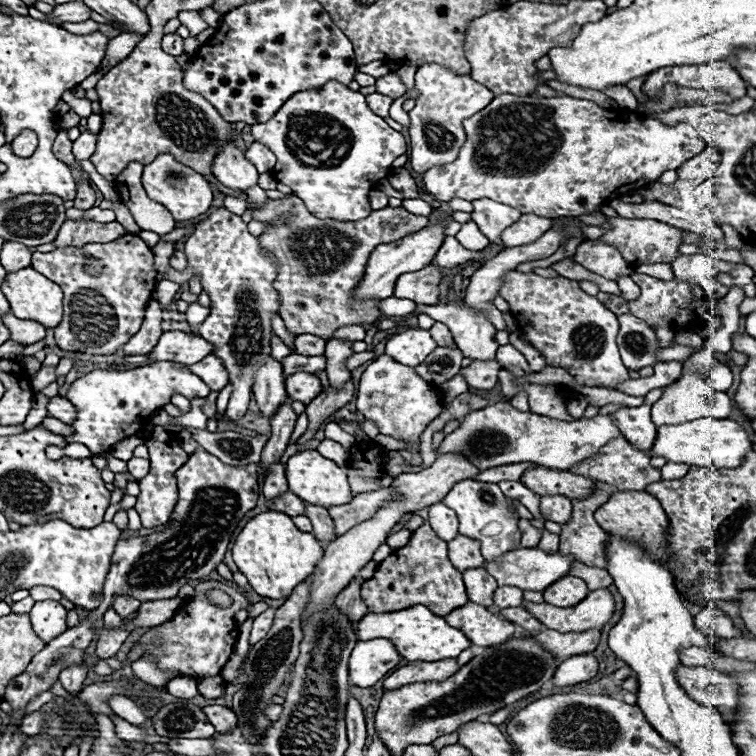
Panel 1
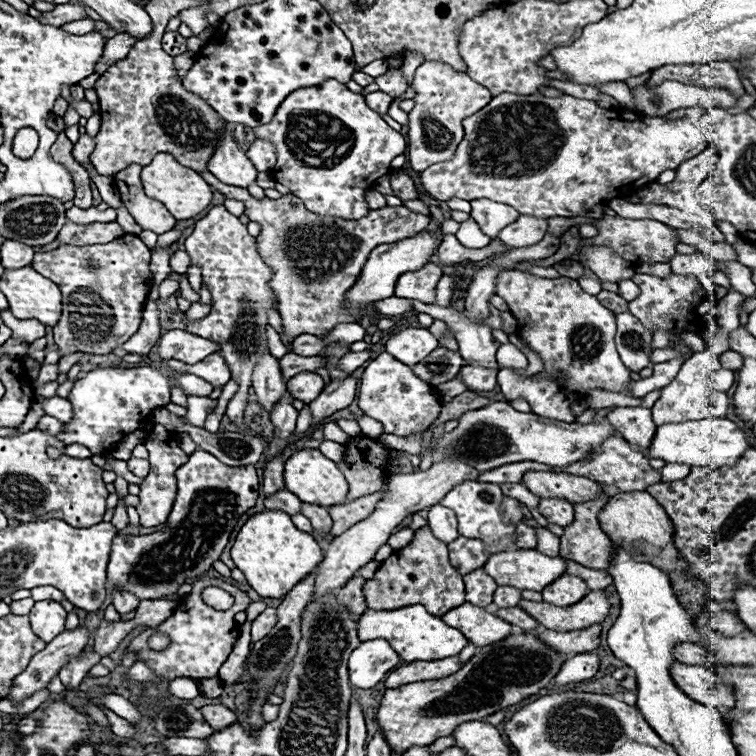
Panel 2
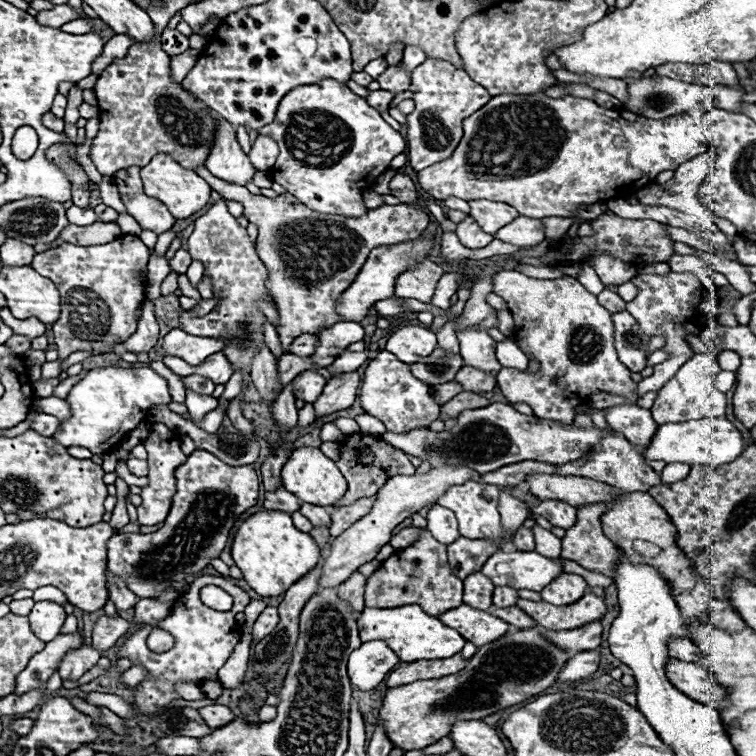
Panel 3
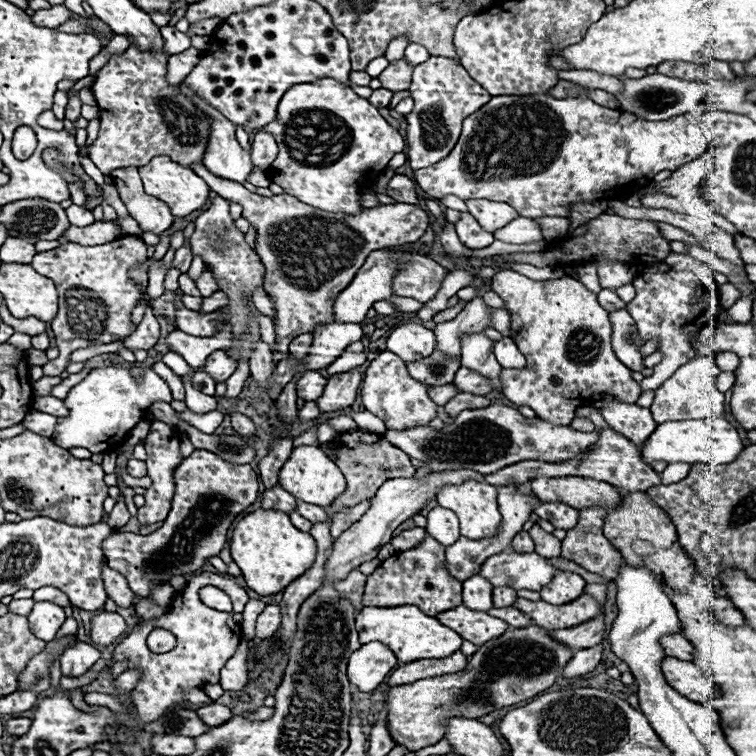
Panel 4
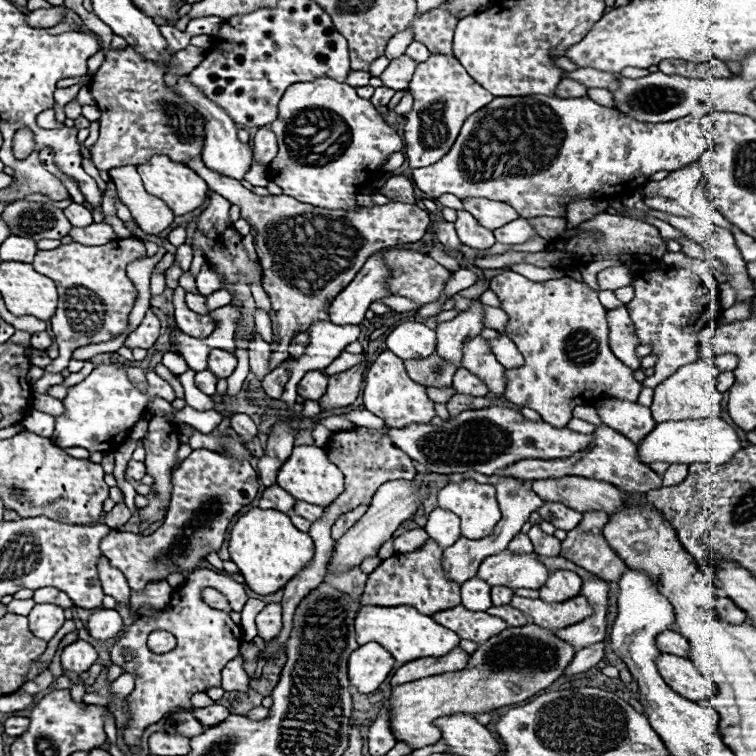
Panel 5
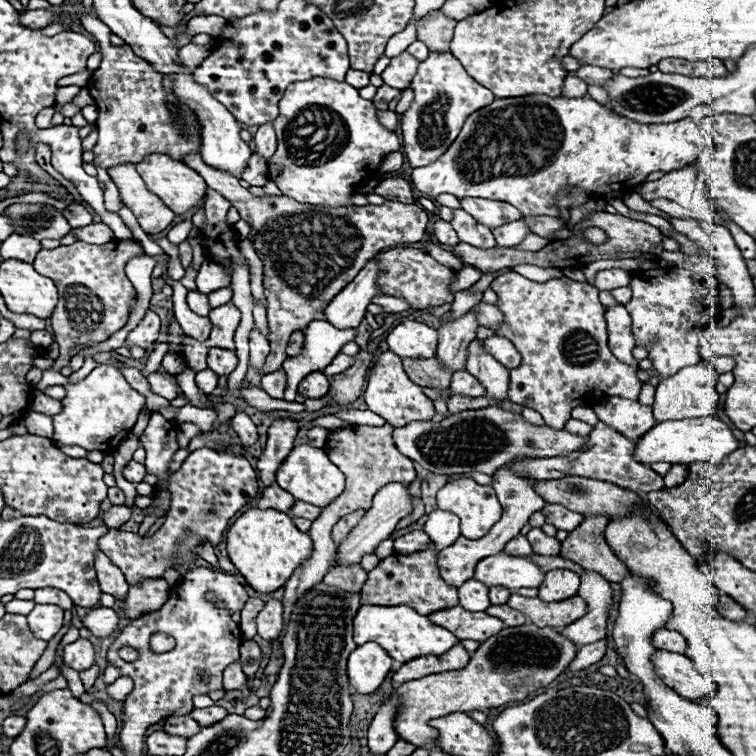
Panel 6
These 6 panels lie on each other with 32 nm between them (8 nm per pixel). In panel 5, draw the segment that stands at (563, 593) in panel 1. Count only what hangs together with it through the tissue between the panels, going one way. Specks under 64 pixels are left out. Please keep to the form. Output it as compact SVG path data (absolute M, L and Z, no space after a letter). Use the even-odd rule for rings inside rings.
M554 570L550 572L546 584L542 586L540 598L544 602L564 602L580 594L582 578L570 570Z

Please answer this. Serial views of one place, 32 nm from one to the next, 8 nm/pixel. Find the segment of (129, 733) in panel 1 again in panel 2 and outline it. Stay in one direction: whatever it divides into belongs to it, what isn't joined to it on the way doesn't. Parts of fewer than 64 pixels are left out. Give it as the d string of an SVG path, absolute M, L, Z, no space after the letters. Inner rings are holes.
M104 710L104 714L106 714L106 718L108 718L110 726L112 726L112 732L114 732L116 736L122 736L122 738L132 738L132 736L136 734L134 726L130 726L124 718L116 716L116 714L114 714L114 712L110 712L110 710Z

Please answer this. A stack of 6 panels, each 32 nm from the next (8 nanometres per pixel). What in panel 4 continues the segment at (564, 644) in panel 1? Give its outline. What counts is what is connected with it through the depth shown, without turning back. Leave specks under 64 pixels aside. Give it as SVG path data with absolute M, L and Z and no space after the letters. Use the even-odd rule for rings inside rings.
M600 612L598 616L586 620L578 626L554 630L554 632L550 632L550 636L554 636L558 642L570 646L576 652L578 652L578 648L592 648L594 644L600 644L604 638L604 612Z

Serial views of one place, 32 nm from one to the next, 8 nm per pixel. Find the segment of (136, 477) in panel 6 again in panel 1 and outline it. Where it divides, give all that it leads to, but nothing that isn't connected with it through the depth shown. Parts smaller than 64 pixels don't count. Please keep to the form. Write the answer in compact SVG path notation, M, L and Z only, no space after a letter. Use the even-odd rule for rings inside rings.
M130 458L128 460L128 472L136 478L144 478L148 474L148 468L150 468L150 462L144 458Z

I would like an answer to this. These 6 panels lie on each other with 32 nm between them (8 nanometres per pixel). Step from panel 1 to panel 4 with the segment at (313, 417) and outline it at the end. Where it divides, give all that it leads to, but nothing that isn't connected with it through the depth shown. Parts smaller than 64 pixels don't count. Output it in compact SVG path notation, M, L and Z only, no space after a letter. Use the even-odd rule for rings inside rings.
M360 368L330 376L328 384L324 388L324 394L316 400L320 412L330 412L330 410L340 410L340 408L352 406L356 400L356 394L360 390L360 384L362 384Z

